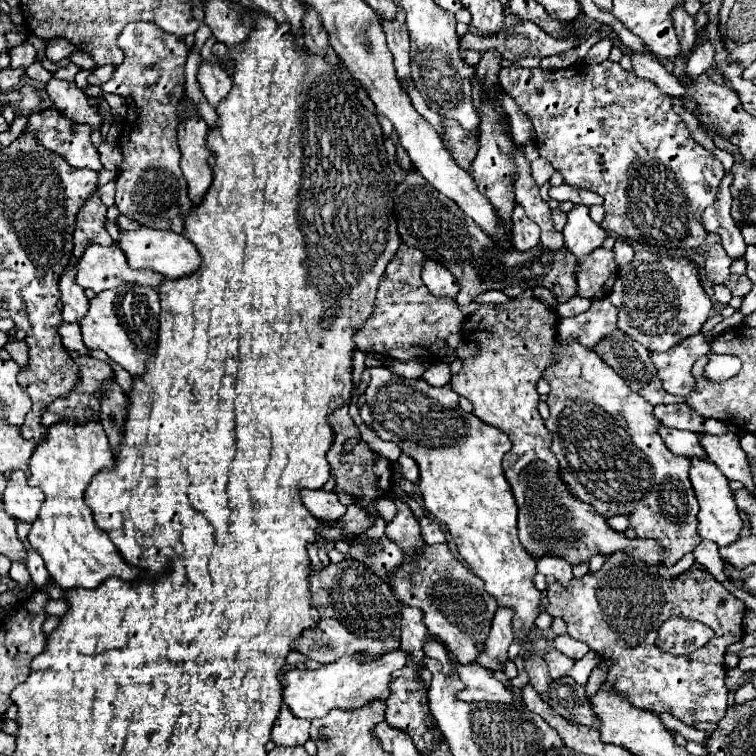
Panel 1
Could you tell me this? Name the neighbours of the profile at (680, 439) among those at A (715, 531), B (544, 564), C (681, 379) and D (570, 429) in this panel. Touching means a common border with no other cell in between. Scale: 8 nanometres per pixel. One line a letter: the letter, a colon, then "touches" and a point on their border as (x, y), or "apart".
A: touches (698, 457)
B: apart
C: apart
D: touches (667, 446)

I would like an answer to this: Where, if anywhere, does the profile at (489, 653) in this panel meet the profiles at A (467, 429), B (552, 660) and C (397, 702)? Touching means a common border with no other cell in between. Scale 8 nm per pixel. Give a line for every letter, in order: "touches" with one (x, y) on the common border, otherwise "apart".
A: touches (512, 618)
B: apart
C: apart

